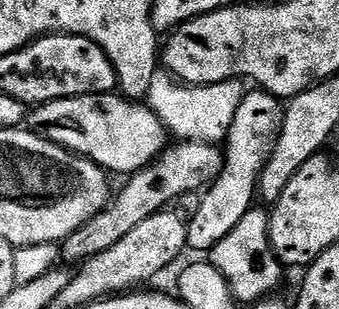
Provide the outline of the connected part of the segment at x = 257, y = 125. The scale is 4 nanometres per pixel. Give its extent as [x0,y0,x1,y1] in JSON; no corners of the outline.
[187,87,284,252]

